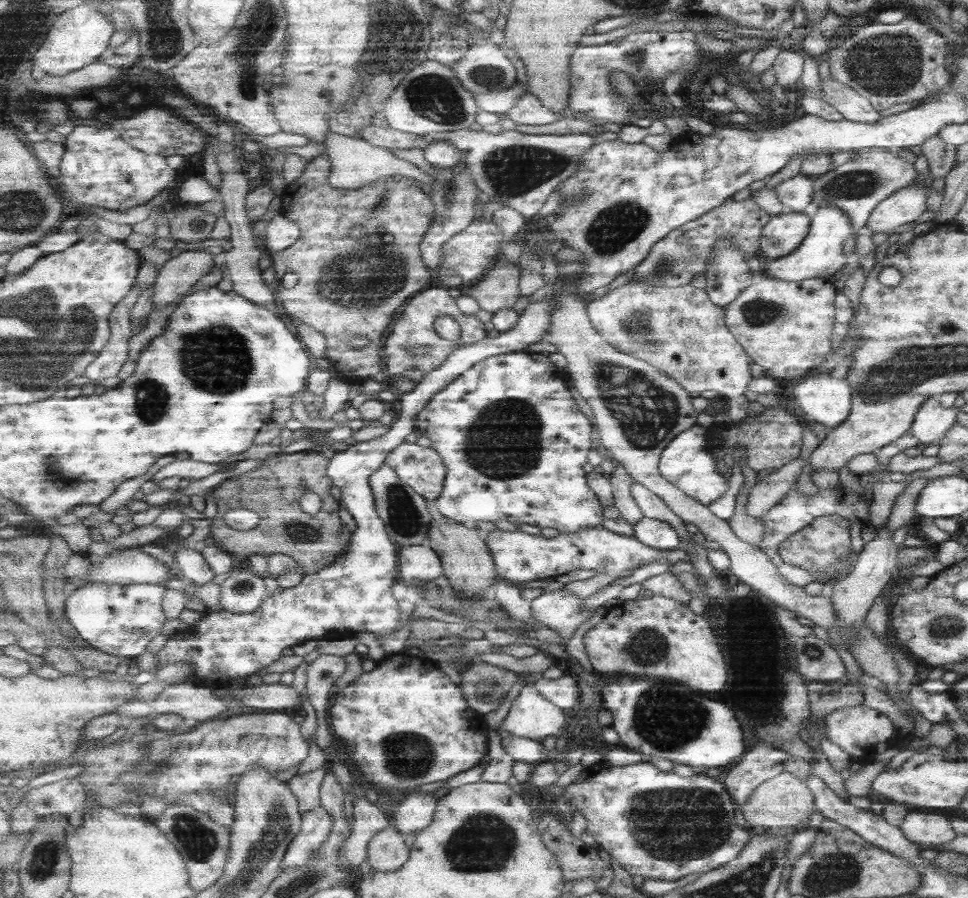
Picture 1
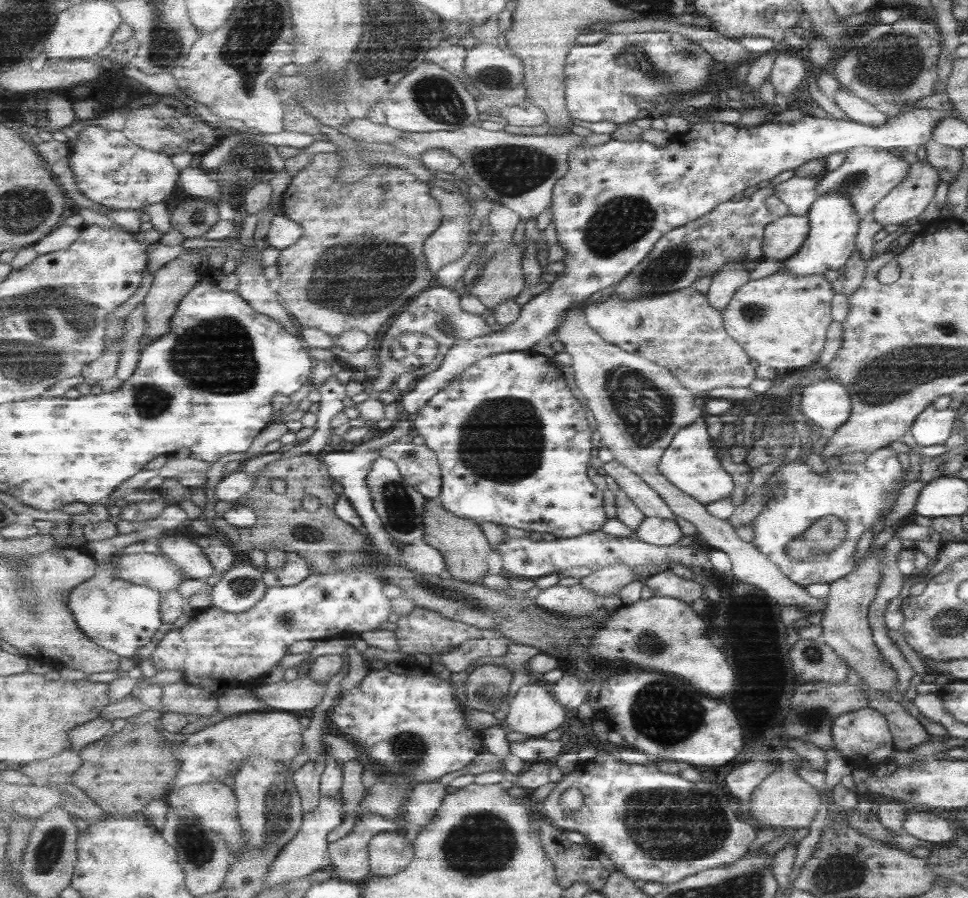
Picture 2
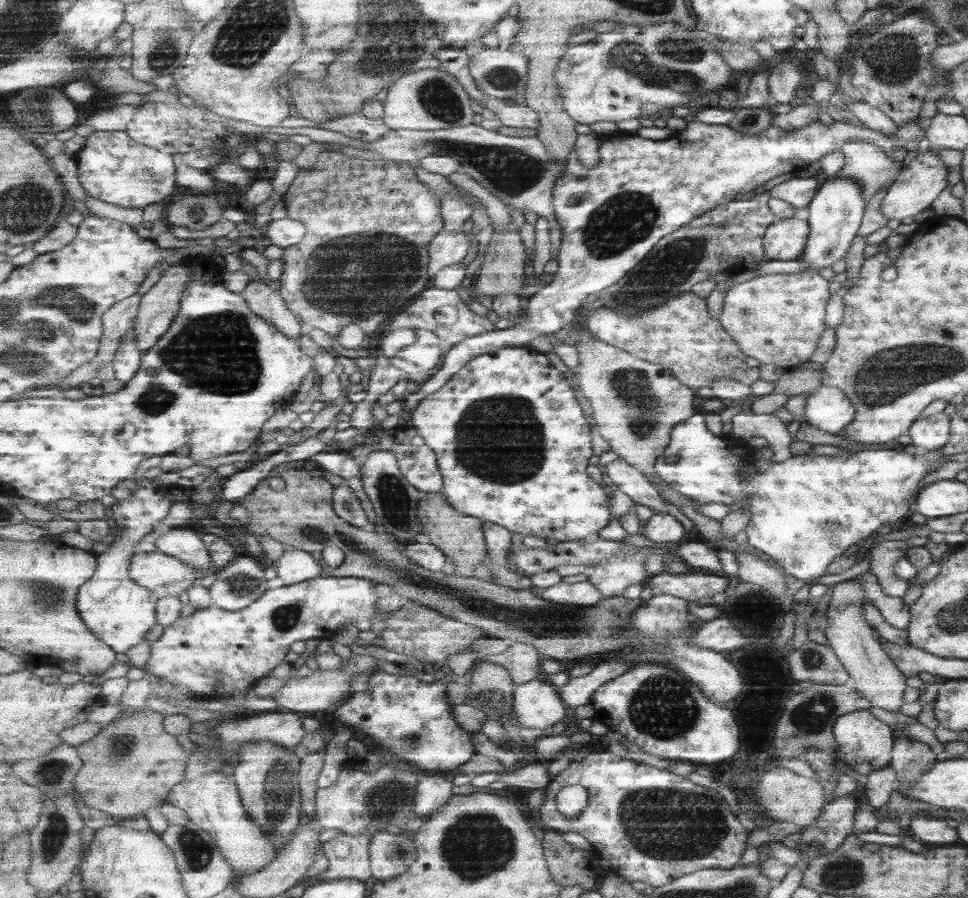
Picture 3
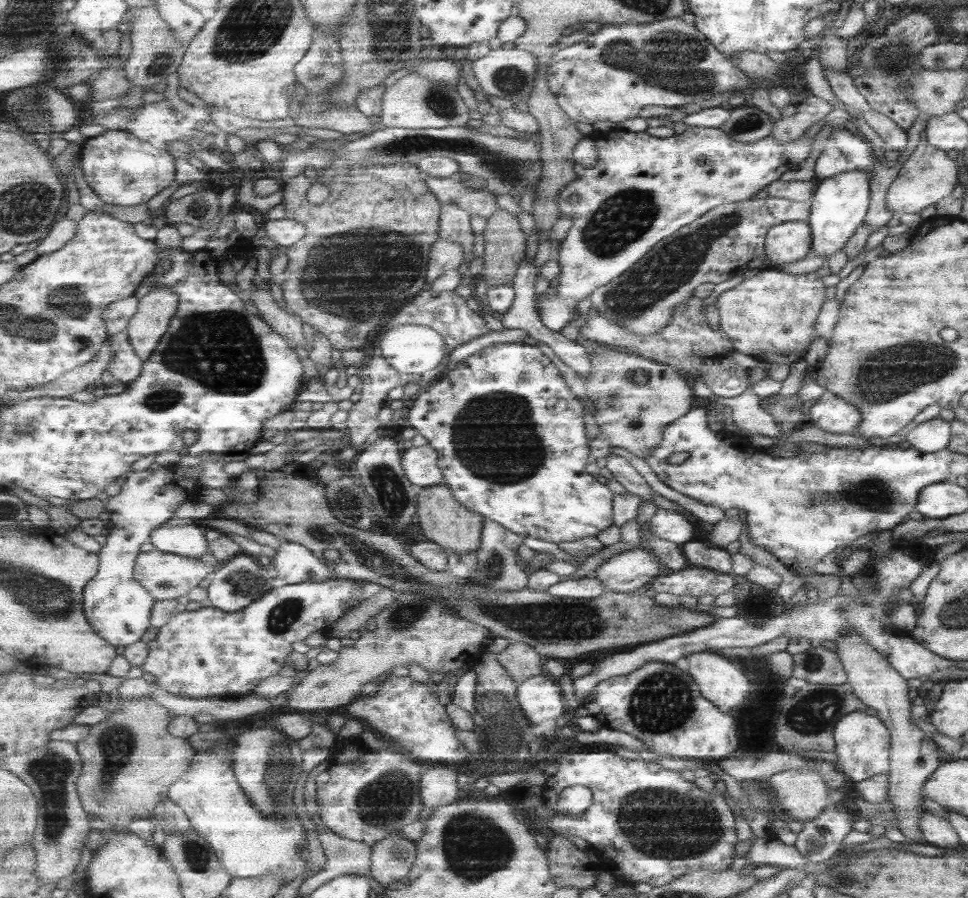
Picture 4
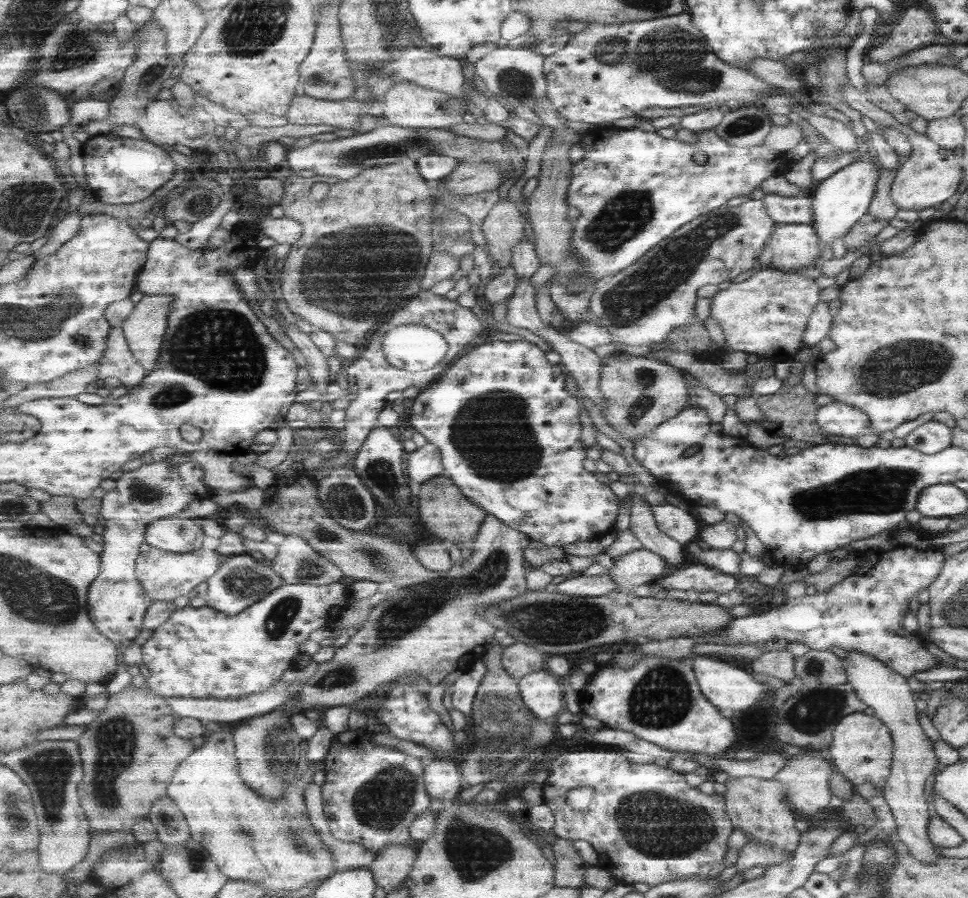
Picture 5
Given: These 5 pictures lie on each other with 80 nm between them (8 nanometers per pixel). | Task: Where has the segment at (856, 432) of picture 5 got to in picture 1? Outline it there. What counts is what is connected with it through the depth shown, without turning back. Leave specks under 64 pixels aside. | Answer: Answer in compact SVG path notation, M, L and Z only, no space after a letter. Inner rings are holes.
M831 373L801 379L790 389L787 382L786 393L791 393L794 406L805 414L805 420L819 423L825 429L837 428L850 415L853 390L846 377L836 378Z

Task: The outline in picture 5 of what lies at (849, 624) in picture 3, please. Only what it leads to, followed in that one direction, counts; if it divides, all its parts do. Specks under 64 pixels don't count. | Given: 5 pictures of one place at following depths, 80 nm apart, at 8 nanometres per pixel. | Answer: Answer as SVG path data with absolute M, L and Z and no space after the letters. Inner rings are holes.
M846 652L843 660L847 684L855 691L857 698L873 710L873 717L879 719L889 731L892 740L890 771L885 779L880 795L885 799L894 818L894 840L901 842L907 853L915 860L933 862L942 857L933 850L934 845L928 840L927 803L923 790L925 780L934 768L936 759L933 754L931 740L925 736L916 717L915 698L909 691L906 679L887 668L882 661L875 660L860 652Z

